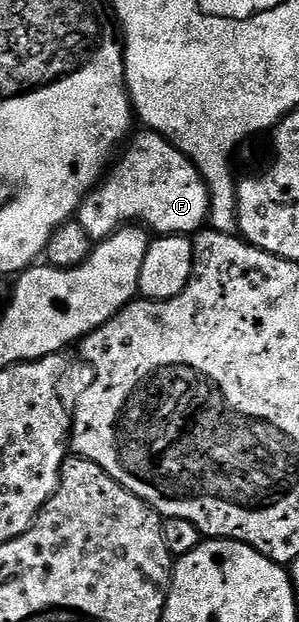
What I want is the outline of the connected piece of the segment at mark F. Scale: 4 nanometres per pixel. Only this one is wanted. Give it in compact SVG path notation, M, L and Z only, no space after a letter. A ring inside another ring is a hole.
M145 128L139 131L139 134L134 132L129 135L121 151L122 159L120 154L101 183L80 204L76 220L80 228L88 232L91 240L111 238L122 227L131 224L141 224L147 231L158 236L193 236L207 225L210 217L210 189L206 187L196 164L192 164L192 160L188 160L188 156L184 156L184 152L177 150L162 134Z

